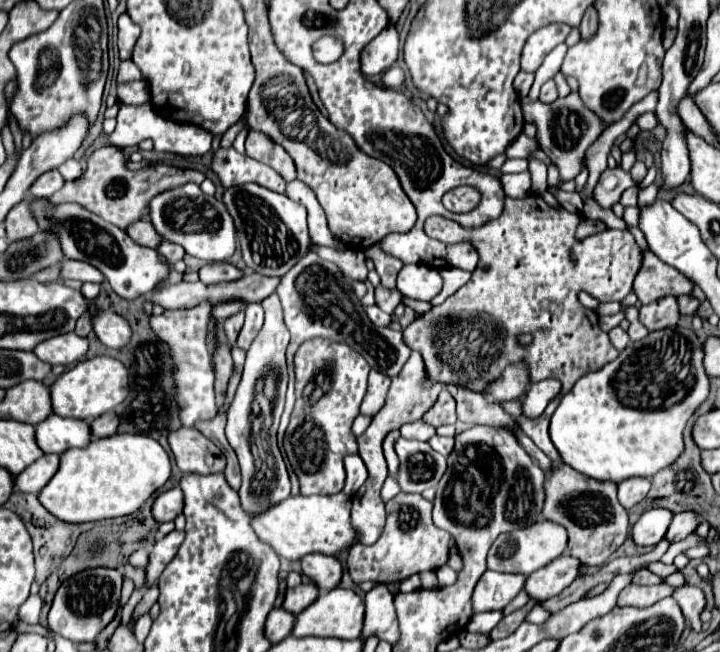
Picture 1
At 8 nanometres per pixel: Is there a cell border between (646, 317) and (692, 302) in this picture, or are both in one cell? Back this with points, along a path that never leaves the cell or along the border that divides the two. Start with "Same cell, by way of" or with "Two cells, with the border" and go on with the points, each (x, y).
Two cells, with the border (677, 296), (680, 313), (683, 318)

